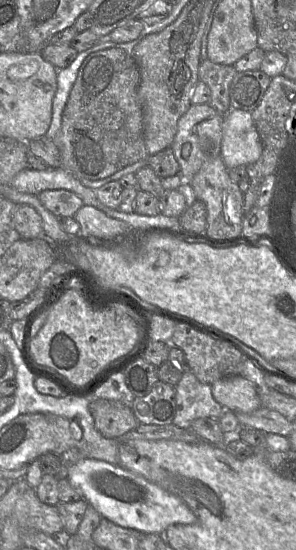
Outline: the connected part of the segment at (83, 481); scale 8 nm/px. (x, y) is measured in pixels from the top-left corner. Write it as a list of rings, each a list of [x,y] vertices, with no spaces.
[[[84,458],[67,466],[67,479],[102,518],[124,528],[146,534],[164,534],[173,524],[197,522],[196,515],[181,498],[119,464]]]

